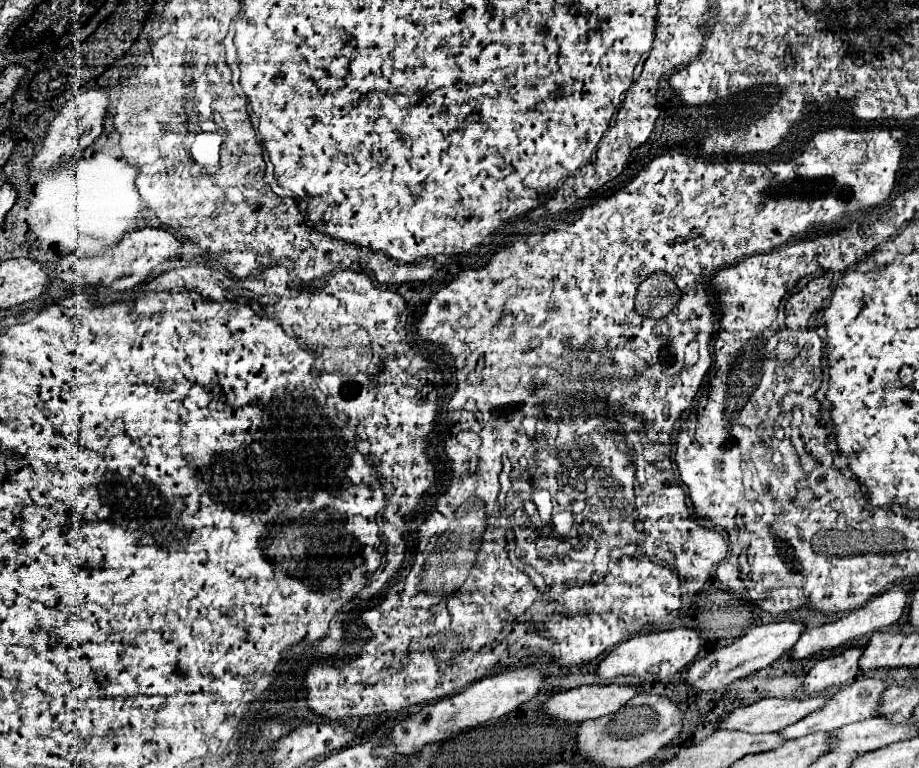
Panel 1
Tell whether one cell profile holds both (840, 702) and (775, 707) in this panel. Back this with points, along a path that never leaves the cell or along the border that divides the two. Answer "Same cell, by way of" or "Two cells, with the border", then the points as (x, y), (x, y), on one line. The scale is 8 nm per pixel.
Two cells, with the border (781, 733), (784, 728), (803, 720), (809, 713), (823, 708), (832, 696)

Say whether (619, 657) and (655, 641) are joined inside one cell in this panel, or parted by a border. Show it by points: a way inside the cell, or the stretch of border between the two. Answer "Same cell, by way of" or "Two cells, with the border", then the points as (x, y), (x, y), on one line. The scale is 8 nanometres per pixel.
Same cell, by way of (636, 649)

